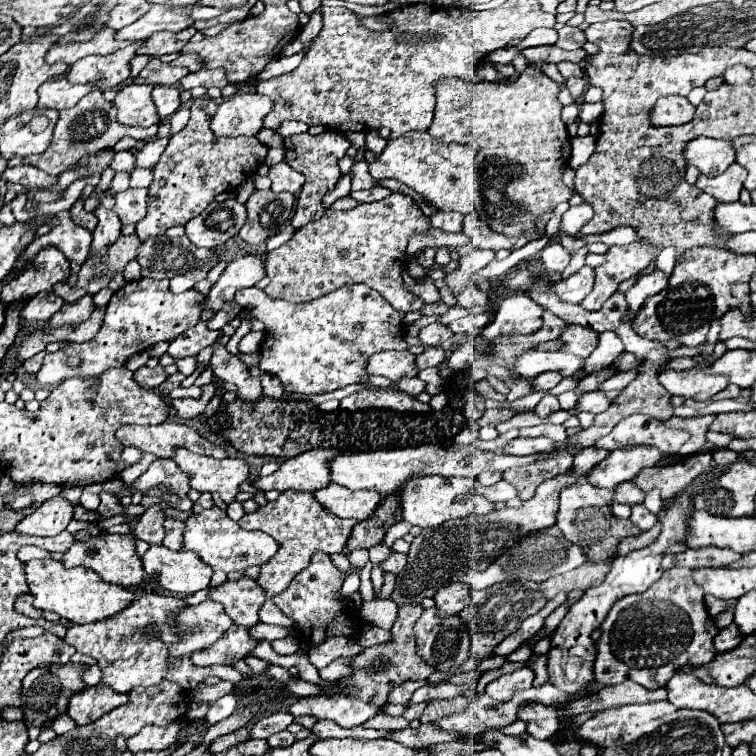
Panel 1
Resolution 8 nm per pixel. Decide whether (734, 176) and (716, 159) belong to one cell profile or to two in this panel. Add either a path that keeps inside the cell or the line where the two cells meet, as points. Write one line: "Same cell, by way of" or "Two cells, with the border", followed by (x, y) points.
Two cells, with the border (700, 174), (706, 175), (706, 178), (716, 177), (717, 175), (724, 173), (735, 162)

